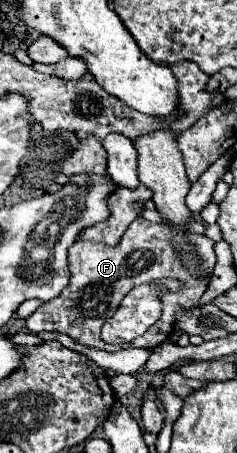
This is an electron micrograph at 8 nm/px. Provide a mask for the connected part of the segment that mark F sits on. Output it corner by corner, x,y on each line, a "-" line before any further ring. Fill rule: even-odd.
135,218
129,224
125,236
121,238
121,244
115,248
103,246
97,242
81,242
81,240
75,242
69,248
69,270
73,270
73,276
67,288
57,298
45,302
39,310
35,310
27,318
27,328
31,334
39,334
43,330
55,330
71,338
77,338
77,342
85,346
101,348
107,352
115,352
115,350
123,350
131,346
137,346
137,348
159,346
173,332
175,310
199,304
203,292
207,290
203,282
191,282
191,278
187,278
187,274
179,270
179,262
175,262
175,250
171,250
171,242
167,242
167,230
163,230
163,224
151,224
143,218
-
161,278
175,278
183,282
183,290
177,292
177,298
169,294
167,308
163,308
163,316
159,318
159,322
155,322
145,332
145,336
139,338
139,344
119,344
119,346
105,344
101,340
101,326
117,310
123,296
135,286
161,280

